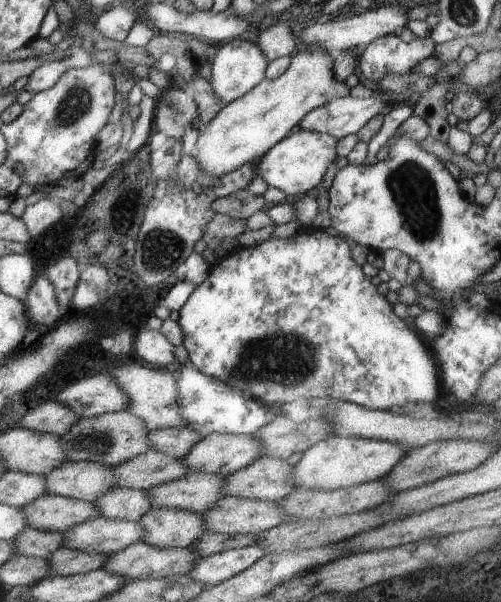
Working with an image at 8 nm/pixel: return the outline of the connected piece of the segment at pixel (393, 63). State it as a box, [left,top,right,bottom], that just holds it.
[359,33,435,83]

